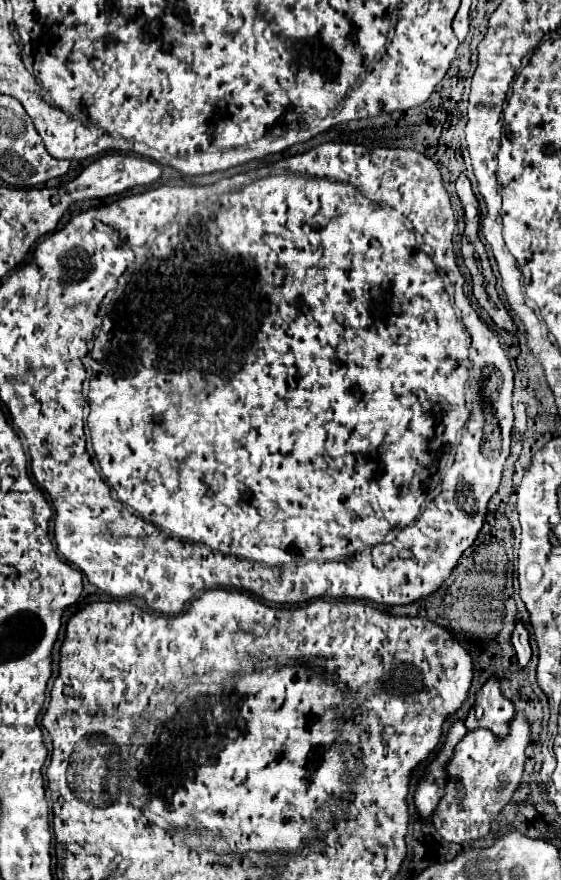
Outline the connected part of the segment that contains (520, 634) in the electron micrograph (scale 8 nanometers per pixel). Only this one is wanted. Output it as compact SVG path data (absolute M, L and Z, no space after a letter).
M516 621L514 633L512 633L512 645L514 645L514 651L516 651L516 659L518 659L518 669L524 671L530 657L532 657L532 649L530 649L530 643L528 643L528 629L522 621Z

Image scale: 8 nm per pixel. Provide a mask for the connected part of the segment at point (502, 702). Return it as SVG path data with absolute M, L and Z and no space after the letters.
M490 679L476 695L476 707L466 717L466 729L490 729L498 739L510 733L510 721L514 717L514 705L500 693L500 681Z

